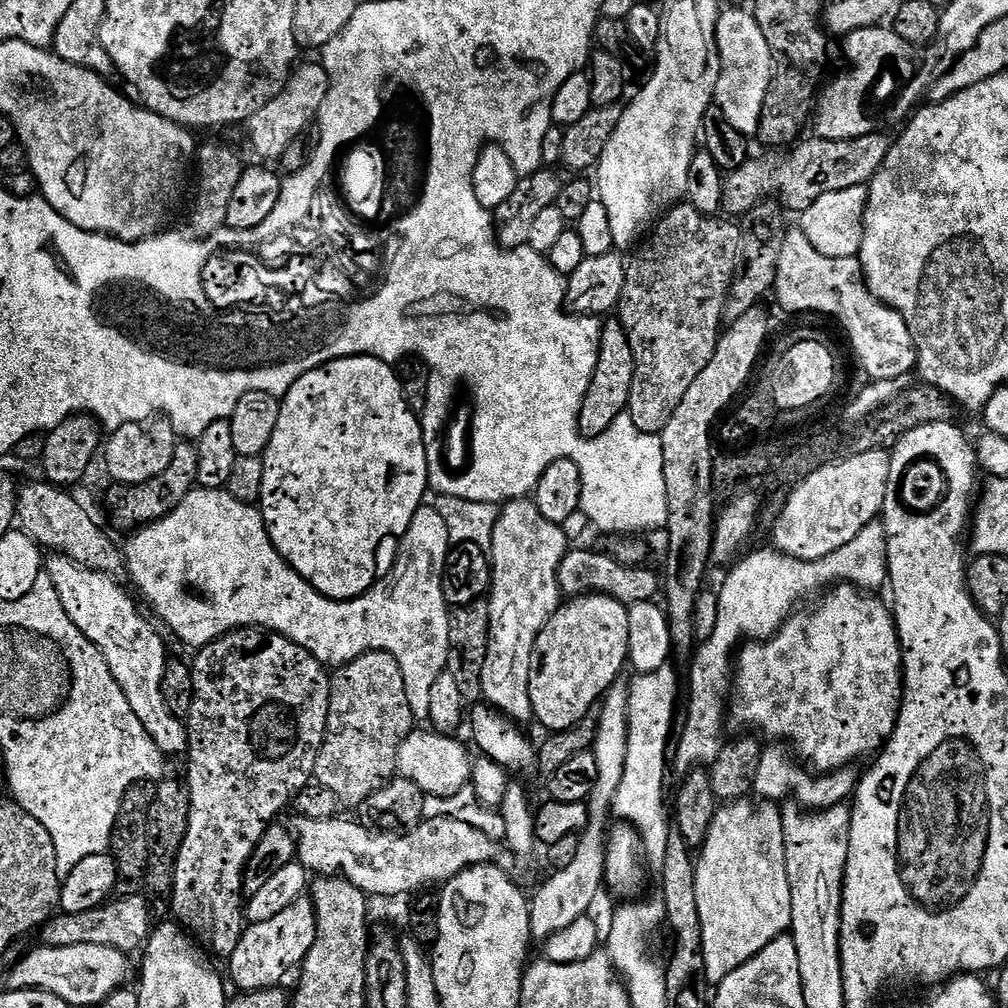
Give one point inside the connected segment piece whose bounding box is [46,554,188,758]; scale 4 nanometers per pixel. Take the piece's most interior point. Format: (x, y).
(100, 607)

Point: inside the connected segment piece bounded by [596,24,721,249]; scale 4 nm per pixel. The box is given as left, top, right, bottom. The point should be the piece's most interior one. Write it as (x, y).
(642, 172)

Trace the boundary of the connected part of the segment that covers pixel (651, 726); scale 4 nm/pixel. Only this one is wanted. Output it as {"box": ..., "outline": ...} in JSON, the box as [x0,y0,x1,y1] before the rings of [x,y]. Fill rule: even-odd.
{"box":[612,666,676,866],"outline":[[[672,666],[633,675],[628,684],[628,749],[621,785],[612,803],[615,815],[636,828],[642,856],[658,866],[666,858],[670,820],[664,808],[664,776],[668,738],[676,712],[676,672]]]}

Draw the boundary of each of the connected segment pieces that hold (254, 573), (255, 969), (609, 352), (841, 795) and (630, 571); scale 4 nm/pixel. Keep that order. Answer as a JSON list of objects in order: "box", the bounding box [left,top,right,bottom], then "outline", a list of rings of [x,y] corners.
[{"box":[122,487,451,721],"outline":[[[195,487],[181,504],[169,514],[162,518],[157,524],[147,525],[139,530],[133,531],[128,540],[128,545],[123,545],[122,555],[126,565],[126,572],[132,575],[132,580],[136,583],[136,588],[148,599],[148,604],[160,615],[160,620],[181,640],[184,644],[189,644],[192,650],[199,650],[212,644],[218,637],[225,636],[228,632],[234,632],[238,628],[263,628],[270,632],[277,632],[280,636],[285,636],[298,646],[302,646],[314,659],[325,666],[339,666],[348,664],[354,658],[361,656],[363,652],[389,652],[394,654],[398,666],[402,666],[402,678],[406,682],[406,698],[410,698],[410,710],[417,721],[427,721],[430,710],[430,690],[434,682],[448,667],[448,651],[450,650],[450,607],[443,596],[442,574],[444,573],[444,563],[448,557],[448,550],[451,545],[450,535],[447,533],[445,522],[438,514],[438,510],[433,506],[422,506],[414,514],[410,526],[406,530],[403,540],[399,541],[398,551],[395,560],[392,561],[392,569],[383,573],[380,579],[364,593],[363,596],[355,596],[353,600],[331,600],[329,596],[323,596],[317,588],[310,586],[304,581],[296,571],[289,566],[278,554],[276,547],[270,542],[270,534],[264,525],[264,516],[261,514],[256,504],[238,502],[224,488],[202,488]]]},{"box":[226,896,316,992],"outline":[[[300,896],[282,914],[274,914],[266,922],[249,923],[240,935],[237,949],[226,966],[232,971],[232,980],[239,991],[252,992],[263,988],[283,985],[284,975],[288,971],[299,969],[312,945],[316,933],[316,915],[312,909],[311,899]]]},{"box":[578,318,634,438],"outline":[[[619,318],[608,319],[600,325],[598,364],[594,366],[594,378],[590,378],[590,386],[586,390],[586,398],[582,402],[578,418],[580,434],[585,438],[603,436],[612,424],[625,415],[634,382],[634,350],[630,350],[630,338]]]},{"box":[754,743,861,810],"outline":[[[769,743],[760,753],[758,774],[754,778],[755,795],[760,795],[757,797],[768,802],[784,802],[784,799],[794,791],[796,792],[797,801],[795,800],[795,803],[797,805],[808,810],[819,810],[845,803],[855,793],[856,786],[860,783],[861,773],[855,772],[855,767],[838,768],[827,774],[817,775],[818,778],[815,780],[811,776],[811,774],[813,775],[811,771],[808,773],[796,768],[792,760],[794,761],[793,753],[783,743]]]},{"box":[558,547,662,606],"outline":[[[573,547],[560,563],[558,582],[560,591],[565,597],[583,596],[590,592],[599,592],[602,596],[609,596],[618,602],[629,606],[647,600],[655,601],[662,588],[659,575],[651,572],[648,566],[626,566],[599,550],[591,552],[588,548]]]}]

